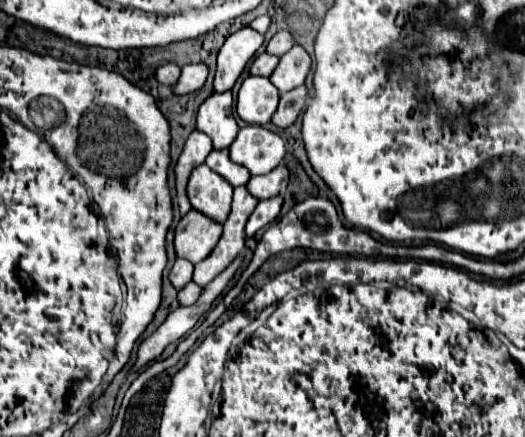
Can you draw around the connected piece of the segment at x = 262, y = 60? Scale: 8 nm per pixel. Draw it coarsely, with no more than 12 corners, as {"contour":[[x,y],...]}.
{"contour":[[259,54],[251,64],[253,76],[271,76],[277,56]]}

